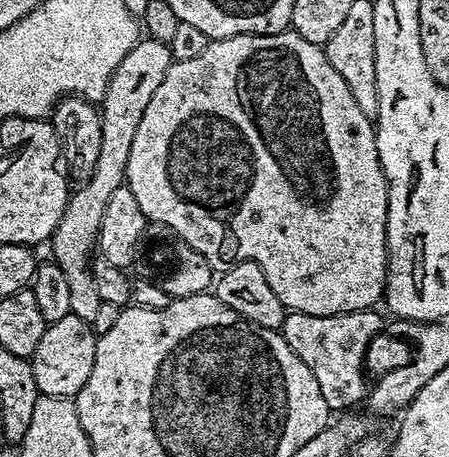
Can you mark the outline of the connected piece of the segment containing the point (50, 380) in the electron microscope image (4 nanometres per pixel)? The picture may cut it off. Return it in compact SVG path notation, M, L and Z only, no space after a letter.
M72 313L48 325L45 336L41 336L41 344L37 344L37 352L29 359L40 395L74 399L81 388L85 388L85 380L89 380L89 372L93 372L96 337L94 325Z

